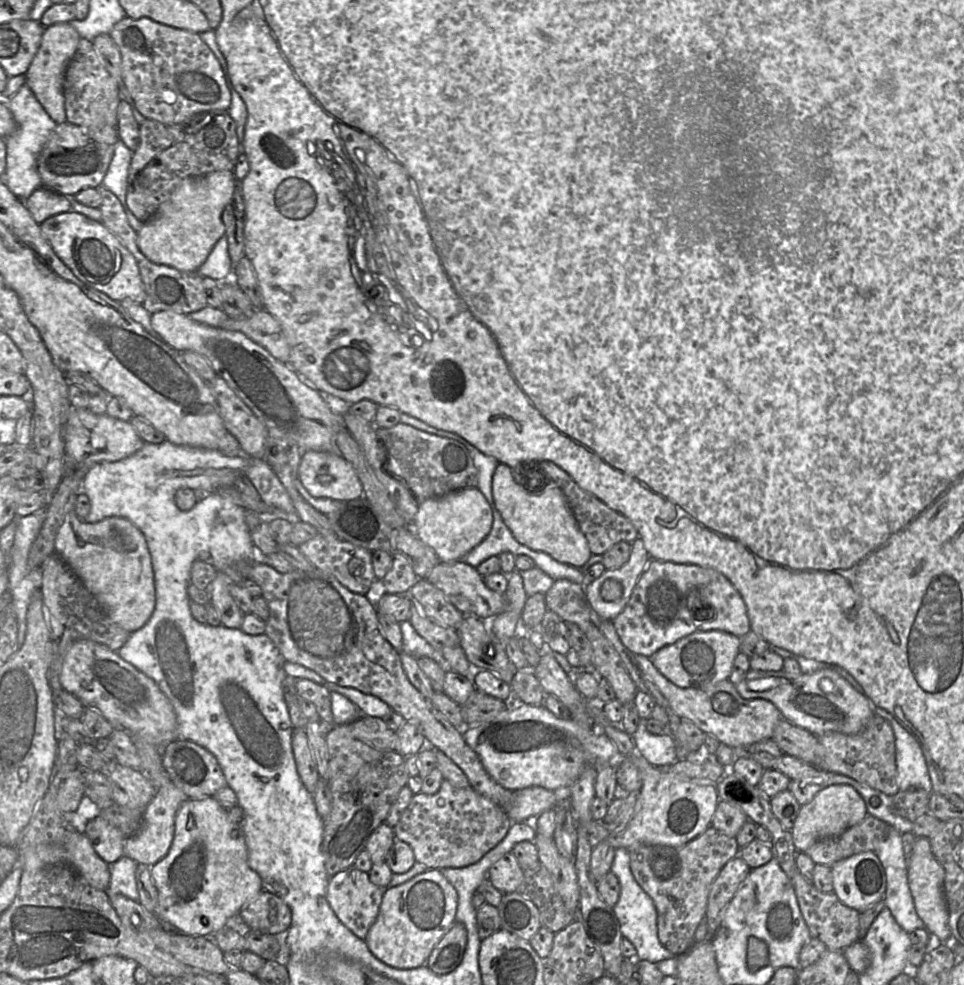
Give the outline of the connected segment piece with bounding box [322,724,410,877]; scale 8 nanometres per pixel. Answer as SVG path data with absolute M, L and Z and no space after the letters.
M348 724L336 725L326 736L329 753L328 785L331 811L324 819L322 852L329 877L354 867L373 831L387 819L409 774L405 757L396 751L377 750L348 733Z

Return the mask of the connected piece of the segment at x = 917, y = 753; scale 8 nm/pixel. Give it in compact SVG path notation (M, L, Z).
M874 707L874 713L888 721L895 737L897 784L899 791L922 789L931 793L932 783L920 743L888 711Z

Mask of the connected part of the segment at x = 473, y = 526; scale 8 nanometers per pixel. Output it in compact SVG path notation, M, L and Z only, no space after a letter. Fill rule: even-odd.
M469 487L419 502L412 528L419 539L434 550L441 562L463 559L489 533L493 522L490 505L478 489Z

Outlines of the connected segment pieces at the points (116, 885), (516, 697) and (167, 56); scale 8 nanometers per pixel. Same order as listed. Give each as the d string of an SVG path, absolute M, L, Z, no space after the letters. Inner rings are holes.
M123 855L117 861L109 864L110 884L105 891L108 895L121 894L133 901L139 900L136 885L136 869L138 863Z
M528 663L526 668L516 671L509 685L512 690L511 703L543 705L545 697L550 695L544 692Z
M126 16L113 26L109 35L121 54L122 81L137 110L146 119L176 125L196 113L230 108L231 93L221 65L199 34L167 26L147 17L133 19Z

